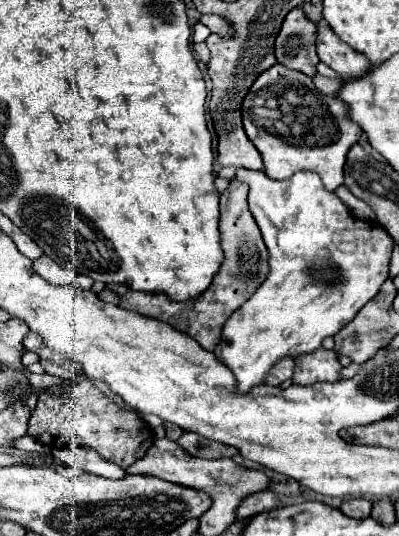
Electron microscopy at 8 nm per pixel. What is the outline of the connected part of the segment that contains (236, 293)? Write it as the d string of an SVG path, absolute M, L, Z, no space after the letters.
M236 178L230 180L228 188L220 194L220 244L224 250L224 262L214 276L214 282L210 284L210 290L202 294L202 298L194 298L194 302L170 302L170 298L162 298L160 292L136 292L128 286L114 284L112 290L120 296L120 306L132 312L138 312L142 316L156 318L160 322L170 324L172 328L192 336L204 350L214 350L216 344L222 338L222 326L232 314L232 310L240 308L254 292L256 288L266 280L268 276L268 250L264 246L262 234L258 230L258 224L254 222L254 216L248 208L248 190L244 182L238 182Z

